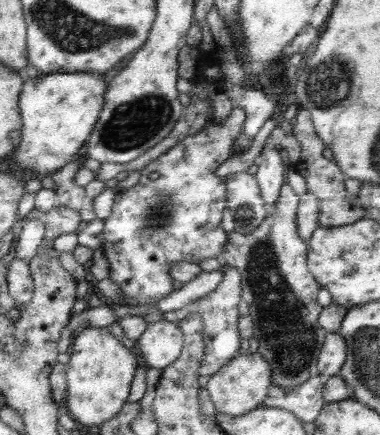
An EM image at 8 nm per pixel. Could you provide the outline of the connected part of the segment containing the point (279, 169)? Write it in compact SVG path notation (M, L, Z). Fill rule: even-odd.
M267 144L257 157L256 165L258 170L253 177L258 184L261 198L267 205L268 213L273 213L287 174L278 147Z

